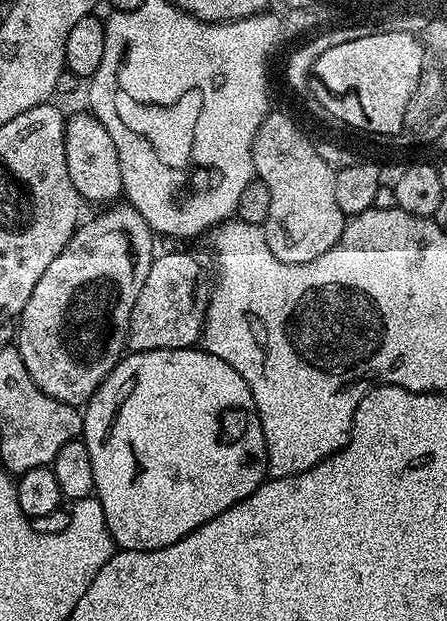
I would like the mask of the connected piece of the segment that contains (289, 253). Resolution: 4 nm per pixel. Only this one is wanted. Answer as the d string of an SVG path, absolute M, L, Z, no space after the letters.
M274 110L256 130L252 162L255 177L268 186L269 209L264 225L268 250L285 264L312 262L320 254L328 254L340 242L348 216L336 202L336 171L317 154L315 141L294 125L292 117Z

